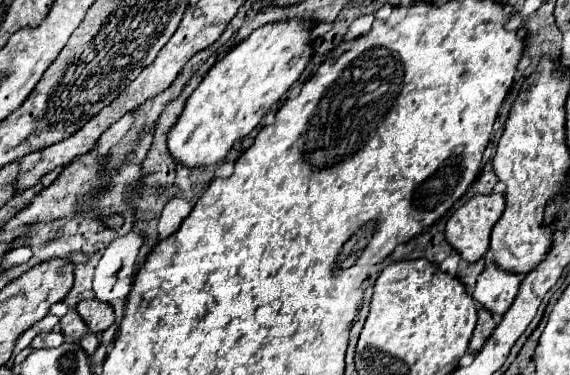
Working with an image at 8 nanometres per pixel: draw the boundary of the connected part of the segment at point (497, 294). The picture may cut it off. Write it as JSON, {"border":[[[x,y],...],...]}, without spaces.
{"border":[[[489,266],[479,274],[473,298],[489,312],[505,314],[517,296],[521,280],[523,276],[511,276],[509,272],[499,272],[499,268]]]}

